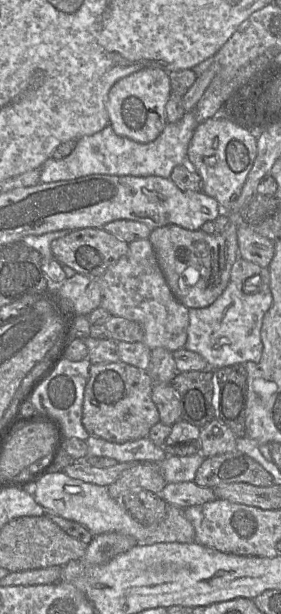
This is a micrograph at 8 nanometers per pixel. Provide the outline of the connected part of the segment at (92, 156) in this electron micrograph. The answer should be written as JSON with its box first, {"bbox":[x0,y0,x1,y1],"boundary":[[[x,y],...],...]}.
{"bbox":[40,112,199,182],"boundary":[[[185,112],[181,120],[176,123],[167,123],[161,134],[149,143],[138,143],[117,135],[108,125],[93,135],[78,139],[76,147],[67,157],[47,159],[41,167],[40,182],[73,180],[91,174],[170,178],[174,167],[186,163],[188,146],[199,124],[194,112]]]}

